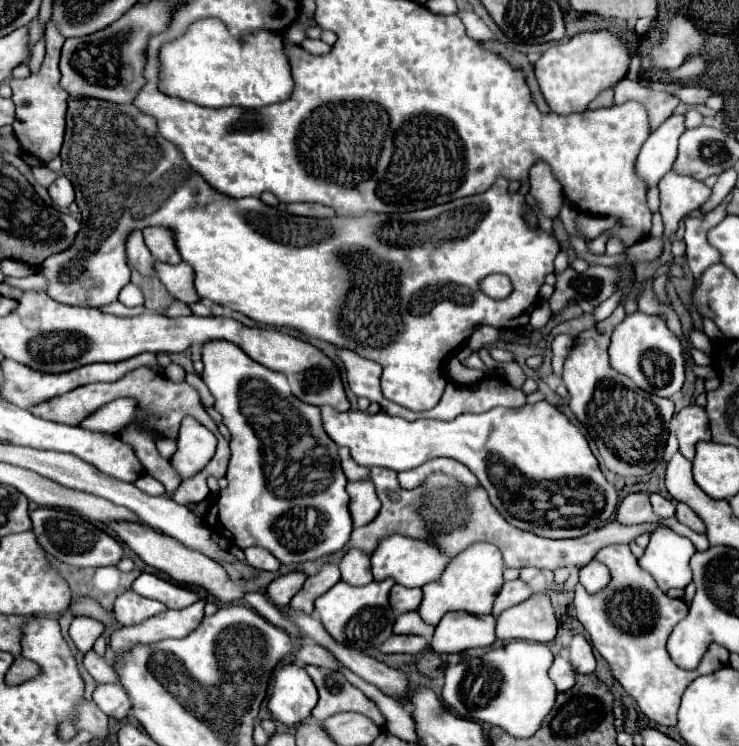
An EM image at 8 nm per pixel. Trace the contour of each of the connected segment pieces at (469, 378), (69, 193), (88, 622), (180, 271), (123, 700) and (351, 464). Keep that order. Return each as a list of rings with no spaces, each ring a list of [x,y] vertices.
[[[451,360],[449,362],[449,378],[453,382],[459,382],[459,384],[475,384],[479,382],[485,374],[481,370],[473,370],[473,368],[467,368],[467,366],[461,366],[459,360]]]
[[[59,176],[51,186],[49,186],[49,196],[51,200],[61,206],[61,208],[67,208],[73,200],[75,200],[75,194],[73,194],[73,186],[71,182],[65,178],[65,176]]]
[[[75,616],[69,628],[69,636],[77,644],[77,648],[85,654],[93,648],[93,642],[103,634],[105,624],[91,616]]]
[[[155,262],[159,280],[167,286],[167,290],[181,302],[193,304],[199,300],[195,288],[193,288],[193,272],[191,266],[181,262],[177,266],[165,266],[161,262]]]
[[[97,684],[93,692],[93,702],[111,718],[123,720],[131,710],[131,702],[121,684]]]
[[[341,448],[341,450],[339,450],[339,458],[341,458],[341,466],[343,466],[343,470],[345,470],[347,480],[365,480],[365,478],[369,478],[369,468],[367,468],[367,466],[359,466],[359,464],[351,458],[349,448],[347,448],[347,450]]]

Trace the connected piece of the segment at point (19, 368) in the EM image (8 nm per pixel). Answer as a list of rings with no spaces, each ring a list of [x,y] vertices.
[[[141,354],[141,356],[135,356],[131,360],[123,360],[123,362],[115,362],[115,364],[87,364],[87,366],[81,366],[81,368],[75,368],[71,372],[61,372],[61,374],[47,374],[47,372],[39,372],[39,370],[33,370],[29,366],[23,366],[15,360],[3,360],[1,362],[3,366],[3,374],[5,374],[5,382],[1,386],[1,394],[5,398],[9,398],[9,402],[15,402],[17,406],[25,408],[25,410],[31,410],[33,406],[37,406],[39,402],[45,402],[45,400],[51,400],[55,396],[61,396],[61,394],[67,394],[79,386],[85,386],[85,384],[93,384],[93,382],[107,382],[107,380],[119,380],[121,376],[125,376],[127,372],[131,372],[133,368],[139,368],[139,366],[145,366],[145,368],[151,368],[151,370],[157,370],[159,374],[163,374],[163,366],[159,366],[157,358],[153,354]]]

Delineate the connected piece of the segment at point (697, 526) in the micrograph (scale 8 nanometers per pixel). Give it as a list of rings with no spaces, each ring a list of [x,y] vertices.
[[[677,504],[677,520],[681,522],[681,524],[685,524],[685,526],[689,526],[691,530],[695,530],[695,532],[699,532],[699,534],[703,534],[705,532],[705,524],[701,522],[701,518],[687,506],[687,504]]]

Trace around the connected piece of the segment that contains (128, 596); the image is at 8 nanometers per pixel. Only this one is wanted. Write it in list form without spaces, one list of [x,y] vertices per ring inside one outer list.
[[[129,590],[129,592],[123,592],[121,596],[117,596],[113,610],[115,610],[117,620],[123,626],[133,626],[133,624],[139,624],[139,622],[167,610],[167,606],[157,600],[143,598],[143,596]]]

